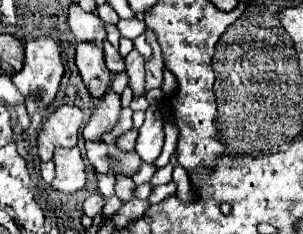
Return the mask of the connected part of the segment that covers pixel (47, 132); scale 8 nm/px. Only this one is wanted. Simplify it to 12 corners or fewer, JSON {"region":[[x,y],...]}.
{"region":[[60,106],[38,134],[42,162],[72,148],[84,126],[76,106]]}

